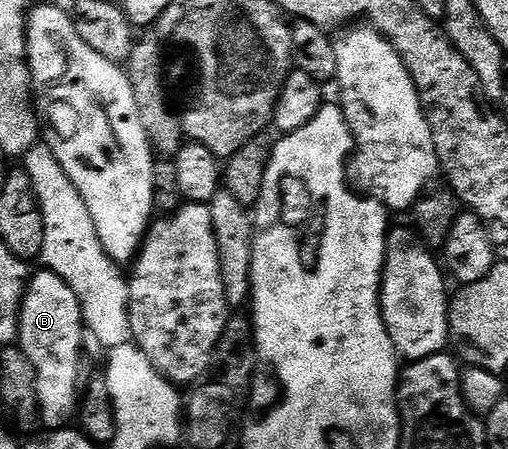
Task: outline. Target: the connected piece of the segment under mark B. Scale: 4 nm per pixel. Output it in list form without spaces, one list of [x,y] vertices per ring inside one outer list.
[[[40,268],[39,274],[32,276],[27,282],[27,290],[23,293],[23,306],[19,308],[18,348],[22,349],[25,359],[33,363],[33,371],[37,375],[37,403],[39,404],[39,420],[44,430],[66,429],[76,420],[81,404],[81,381],[79,385],[79,352],[83,349],[85,326],[83,312],[79,306],[77,295],[73,295],[73,287],[61,279],[53,271]]]

